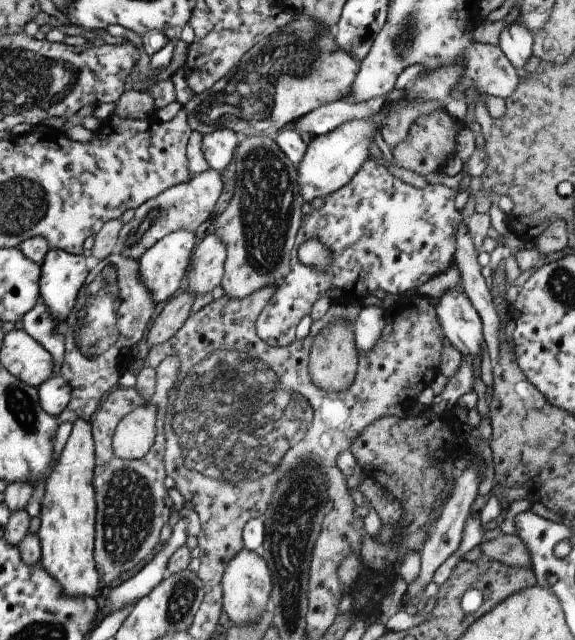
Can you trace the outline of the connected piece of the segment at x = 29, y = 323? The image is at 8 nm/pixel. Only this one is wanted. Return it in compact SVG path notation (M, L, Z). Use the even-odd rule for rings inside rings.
M38 302L29 312L23 314L21 324L22 329L51 354L52 377L54 377L63 362L64 333L69 323L55 324L47 314L47 308Z

